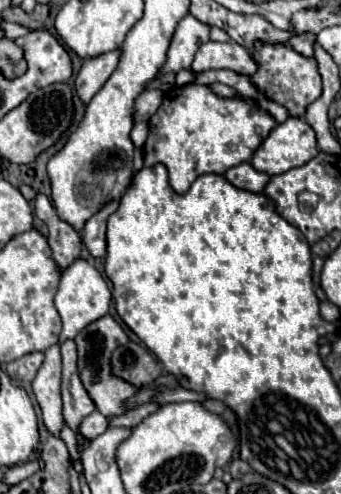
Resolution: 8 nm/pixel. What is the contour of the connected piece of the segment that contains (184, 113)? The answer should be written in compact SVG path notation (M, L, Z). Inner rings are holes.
M188 84L170 90L160 110L150 118L150 134L144 144L144 166L162 162L170 174L170 186L184 194L202 174L224 174L228 168L250 162L276 120L256 104L238 98L218 98L208 86Z

